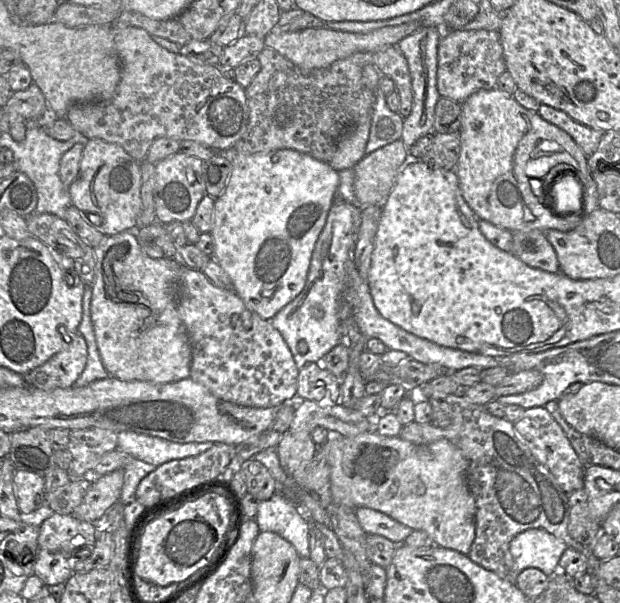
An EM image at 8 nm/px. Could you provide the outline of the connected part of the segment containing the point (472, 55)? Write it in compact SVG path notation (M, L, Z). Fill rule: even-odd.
M455 30L443 33L438 47L437 88L441 97L463 103L479 90L496 88L497 80L506 71L503 47L498 31L494 30Z

